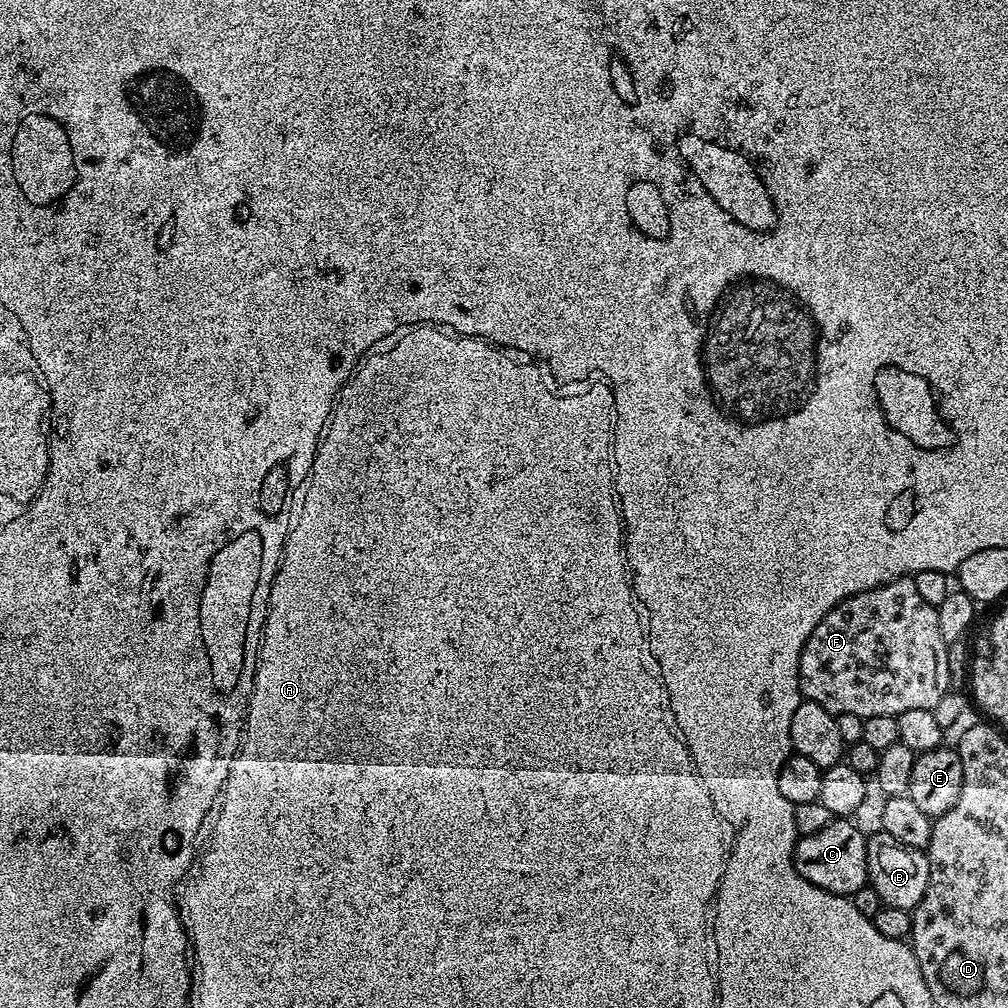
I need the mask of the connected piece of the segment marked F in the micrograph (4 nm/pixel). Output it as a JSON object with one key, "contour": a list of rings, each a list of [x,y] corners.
{"contour":[[[912,578],[895,580],[874,590],[847,596],[824,615],[818,626],[814,626],[802,650],[801,697],[818,702],[818,706],[836,716],[897,717],[906,710],[932,710],[950,691],[948,683],[952,680],[952,668],[948,665],[950,646],[942,640],[936,609],[918,594]]]}

